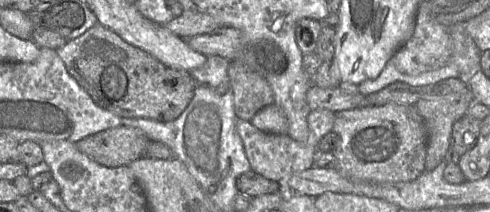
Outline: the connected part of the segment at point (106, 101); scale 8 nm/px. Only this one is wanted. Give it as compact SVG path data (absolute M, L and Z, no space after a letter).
M100 23L67 41L56 53L96 105L122 118L170 122L183 113L194 96L196 82L190 72L164 65Z

